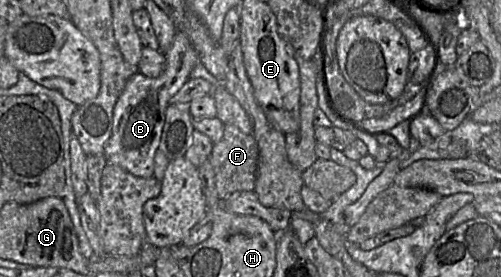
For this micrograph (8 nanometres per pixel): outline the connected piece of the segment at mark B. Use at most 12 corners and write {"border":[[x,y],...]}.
{"border":[[176,32],[158,77],[138,72],[115,104],[108,163],[154,175],[166,110],[202,64]]}

